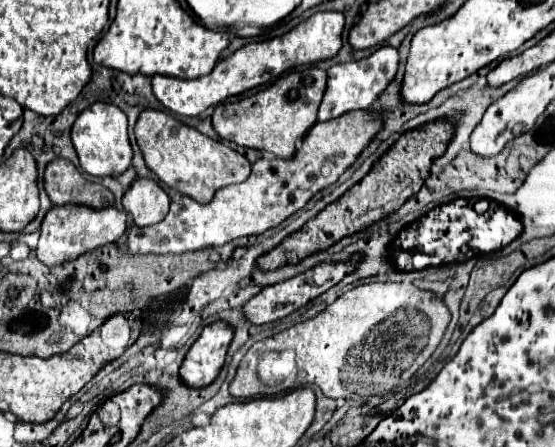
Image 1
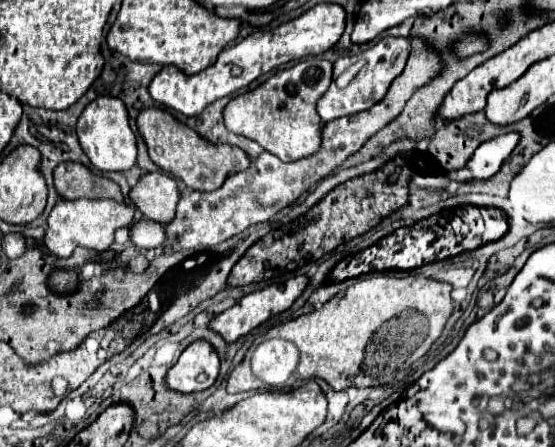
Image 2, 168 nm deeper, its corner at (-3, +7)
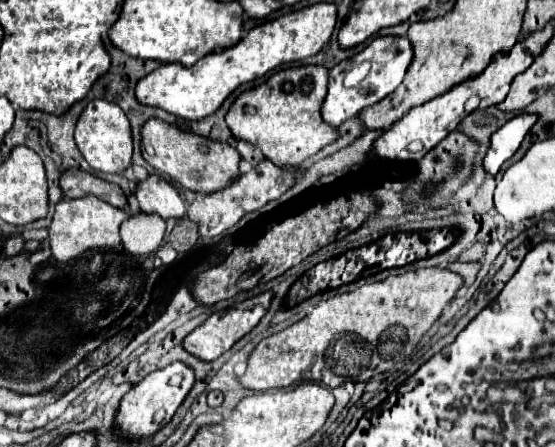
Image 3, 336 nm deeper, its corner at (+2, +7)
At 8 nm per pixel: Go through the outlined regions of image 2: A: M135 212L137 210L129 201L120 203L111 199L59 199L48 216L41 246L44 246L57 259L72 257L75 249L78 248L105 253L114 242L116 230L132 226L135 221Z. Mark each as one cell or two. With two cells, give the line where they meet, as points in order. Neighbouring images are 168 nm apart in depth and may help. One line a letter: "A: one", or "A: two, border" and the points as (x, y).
A: one

